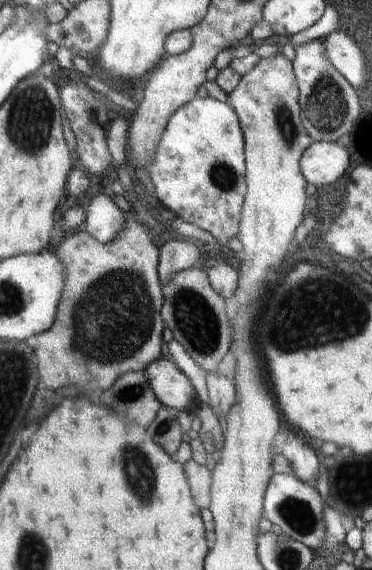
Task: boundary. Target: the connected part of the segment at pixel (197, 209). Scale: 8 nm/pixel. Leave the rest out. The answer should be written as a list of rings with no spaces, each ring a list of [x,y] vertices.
[[[199,97],[183,105],[171,119],[149,173],[159,201],[173,210],[181,220],[211,232],[221,248],[227,248],[228,238],[238,237],[241,207],[246,195],[246,162],[244,134],[237,113],[229,102]]]

